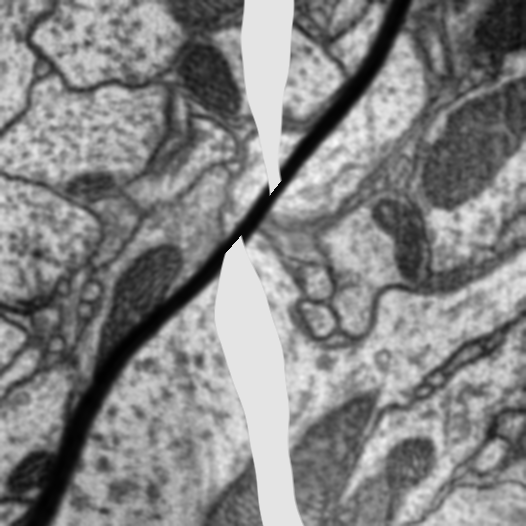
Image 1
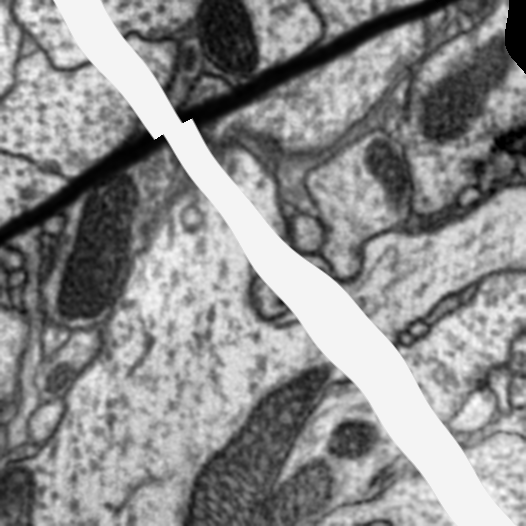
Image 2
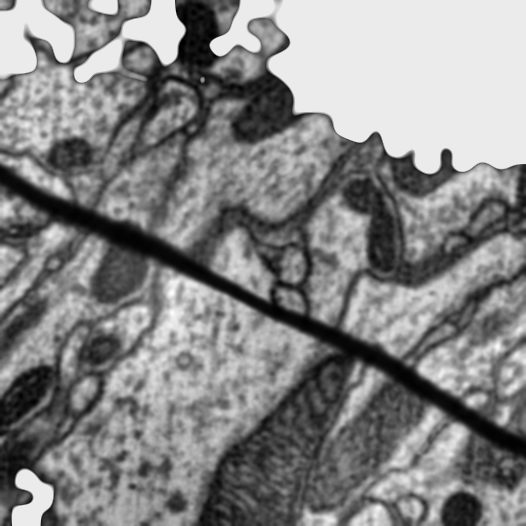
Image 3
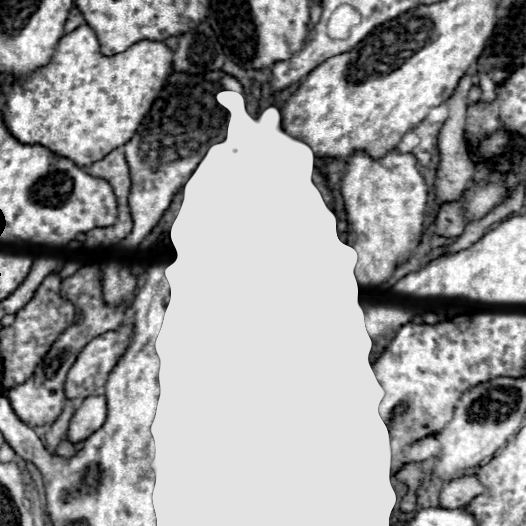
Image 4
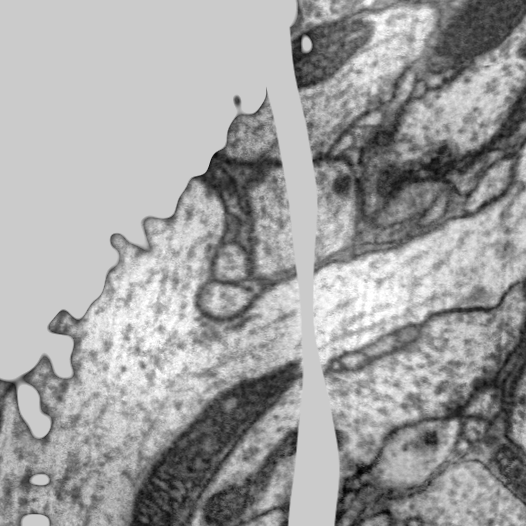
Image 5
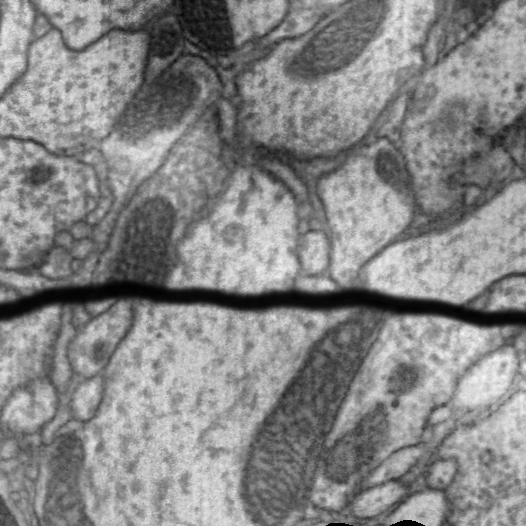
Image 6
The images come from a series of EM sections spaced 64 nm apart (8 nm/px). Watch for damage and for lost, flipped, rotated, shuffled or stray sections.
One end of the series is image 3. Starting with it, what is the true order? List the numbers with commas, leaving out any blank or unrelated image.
3, 1, 2, 6, 5, 4

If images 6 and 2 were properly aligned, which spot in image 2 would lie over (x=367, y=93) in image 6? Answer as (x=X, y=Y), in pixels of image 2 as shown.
(x=367, y=74)

